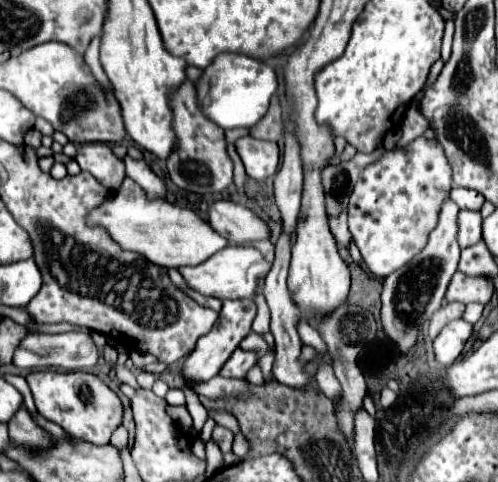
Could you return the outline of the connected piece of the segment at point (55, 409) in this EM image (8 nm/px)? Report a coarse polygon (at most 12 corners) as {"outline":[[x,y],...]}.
{"outline":[[92,373],[26,375],[38,413],[108,445],[120,397]]}

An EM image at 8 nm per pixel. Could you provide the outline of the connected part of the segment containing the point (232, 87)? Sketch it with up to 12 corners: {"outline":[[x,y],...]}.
{"outline":[[218,55],[198,81],[222,129],[254,127],[278,81],[270,65]]}

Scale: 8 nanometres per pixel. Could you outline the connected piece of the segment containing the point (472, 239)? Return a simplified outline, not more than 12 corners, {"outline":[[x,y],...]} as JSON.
{"outline":[[460,211],[458,243],[462,249],[482,241],[478,211]]}

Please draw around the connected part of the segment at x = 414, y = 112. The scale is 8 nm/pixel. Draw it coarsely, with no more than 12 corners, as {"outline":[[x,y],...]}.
{"outline":[[411,104],[401,122],[402,136],[397,146],[422,135],[428,120]]}

